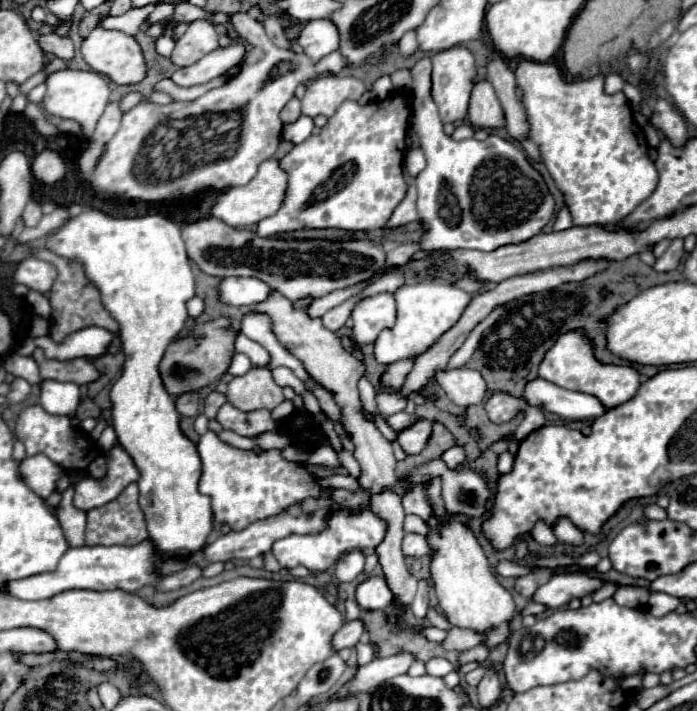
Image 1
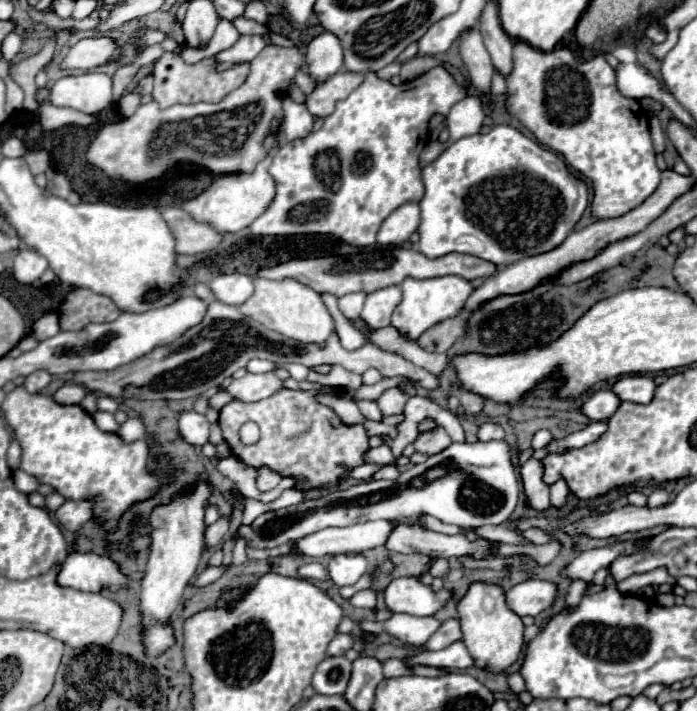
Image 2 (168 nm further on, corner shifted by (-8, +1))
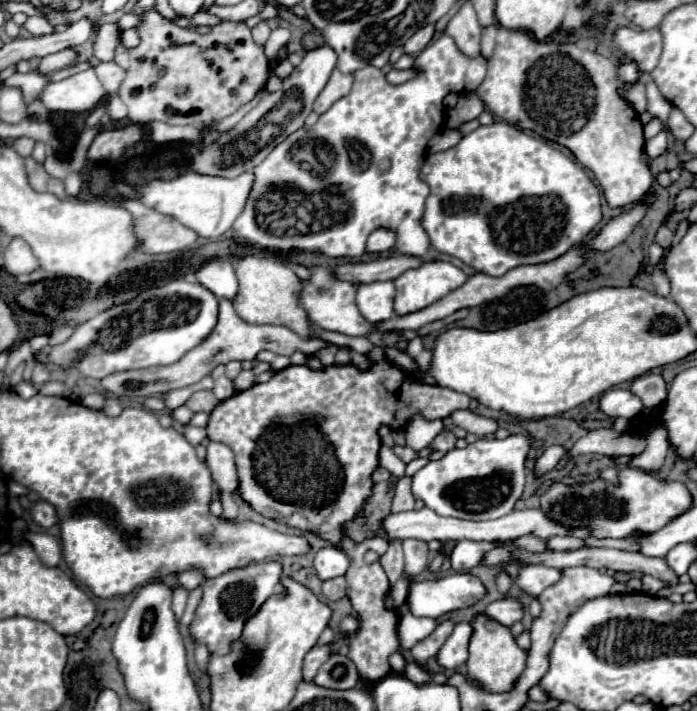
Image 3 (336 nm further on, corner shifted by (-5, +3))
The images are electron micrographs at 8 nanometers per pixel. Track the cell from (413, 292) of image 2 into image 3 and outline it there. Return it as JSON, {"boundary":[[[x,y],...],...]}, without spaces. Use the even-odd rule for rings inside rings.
{"boundary":[[[425,260],[419,268],[409,268],[401,276],[397,276],[395,288],[395,312],[403,316],[405,312],[417,312],[417,308],[427,308],[433,300],[445,296],[445,292],[453,292],[465,284],[467,274],[443,260]]]}

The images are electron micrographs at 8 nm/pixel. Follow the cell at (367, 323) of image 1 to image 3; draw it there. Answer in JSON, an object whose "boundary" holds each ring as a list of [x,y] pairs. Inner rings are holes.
{"boundary":[[[393,282],[359,284],[357,288],[357,308],[369,322],[393,316],[393,298],[395,298]]]}

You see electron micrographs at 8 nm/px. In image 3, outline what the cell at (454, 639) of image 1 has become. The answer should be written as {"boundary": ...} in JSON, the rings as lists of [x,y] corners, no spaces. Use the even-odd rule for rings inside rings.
{"boundary":[[[443,622],[435,628],[433,634],[429,634],[427,638],[423,638],[421,642],[417,642],[413,648],[411,648],[411,656],[413,660],[423,666],[423,662],[427,662],[429,658],[437,656],[437,652],[441,650],[441,646],[445,644],[445,640],[449,638],[449,634],[453,632],[453,622]]]}

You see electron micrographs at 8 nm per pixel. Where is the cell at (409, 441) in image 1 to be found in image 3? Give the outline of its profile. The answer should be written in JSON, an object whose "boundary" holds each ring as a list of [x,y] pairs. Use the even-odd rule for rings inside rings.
{"boundary":[[[443,430],[429,446],[433,448],[433,450],[441,450],[441,452],[449,452],[449,450],[453,450],[455,448],[455,442],[457,442],[457,438],[455,438],[455,434],[453,432],[449,432],[449,430]]]}

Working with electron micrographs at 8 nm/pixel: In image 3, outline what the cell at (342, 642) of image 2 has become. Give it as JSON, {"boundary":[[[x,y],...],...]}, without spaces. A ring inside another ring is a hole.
{"boundary":[[[313,646],[307,652],[307,656],[303,660],[303,678],[305,678],[305,682],[311,682],[315,678],[319,666],[329,658],[329,654],[331,654],[329,646]]]}

